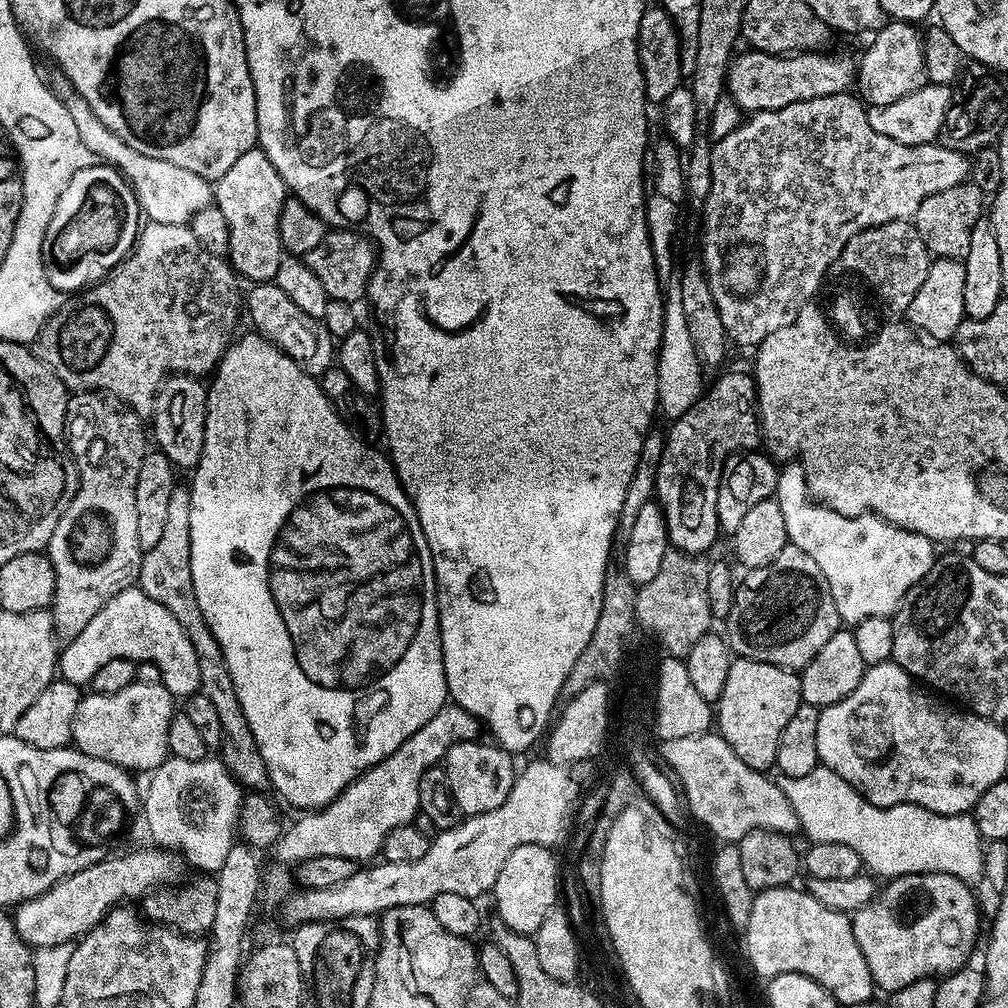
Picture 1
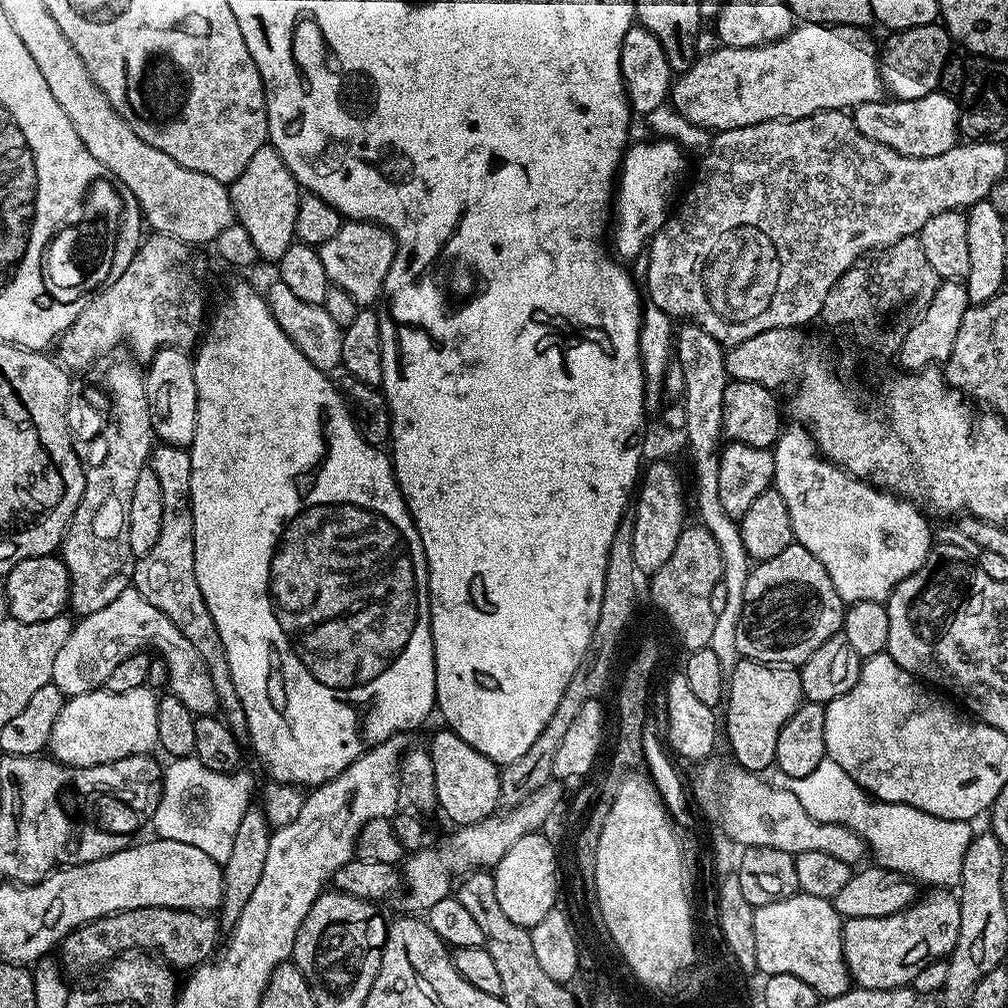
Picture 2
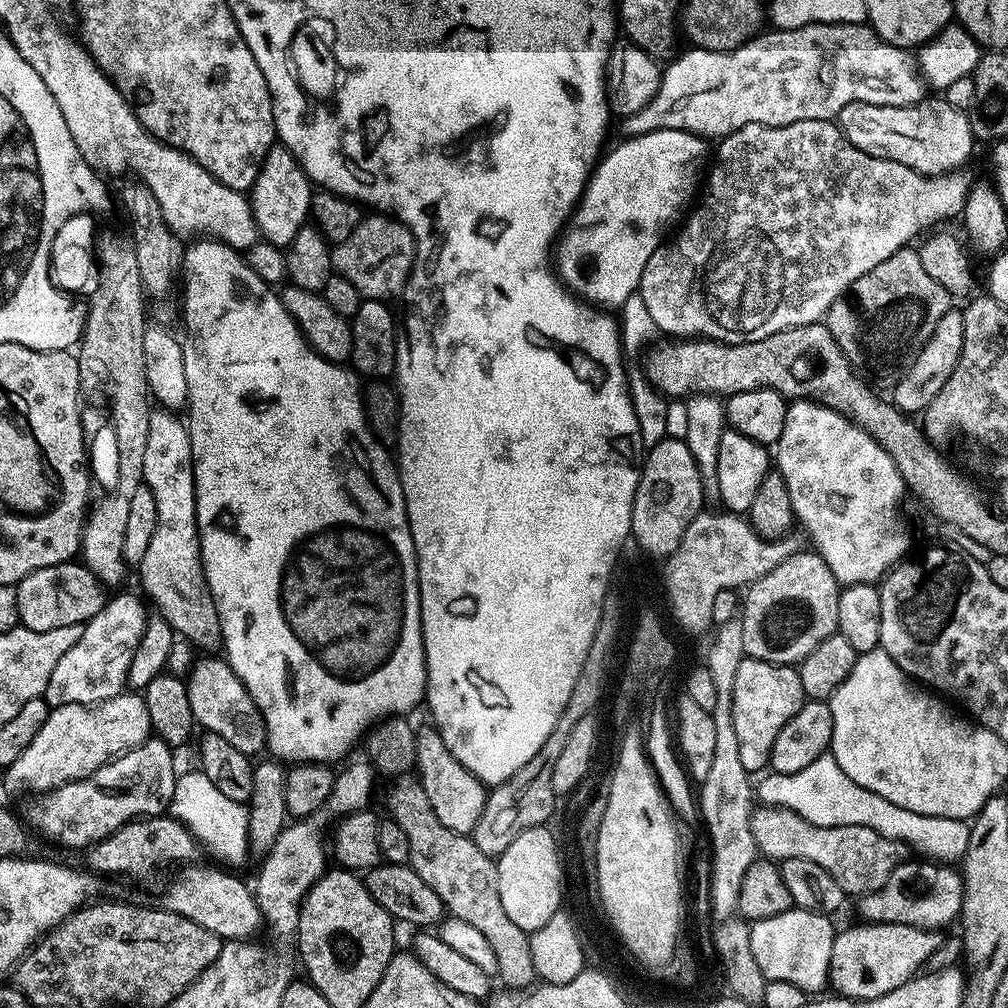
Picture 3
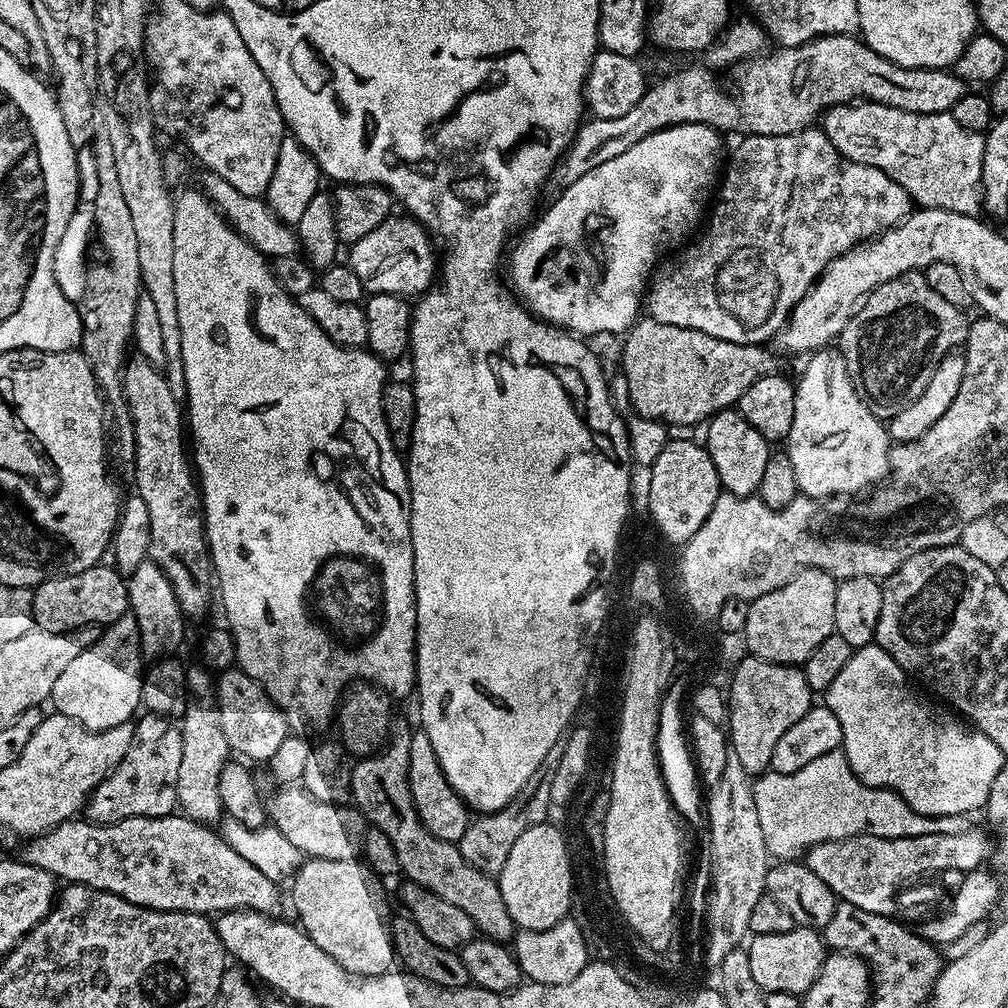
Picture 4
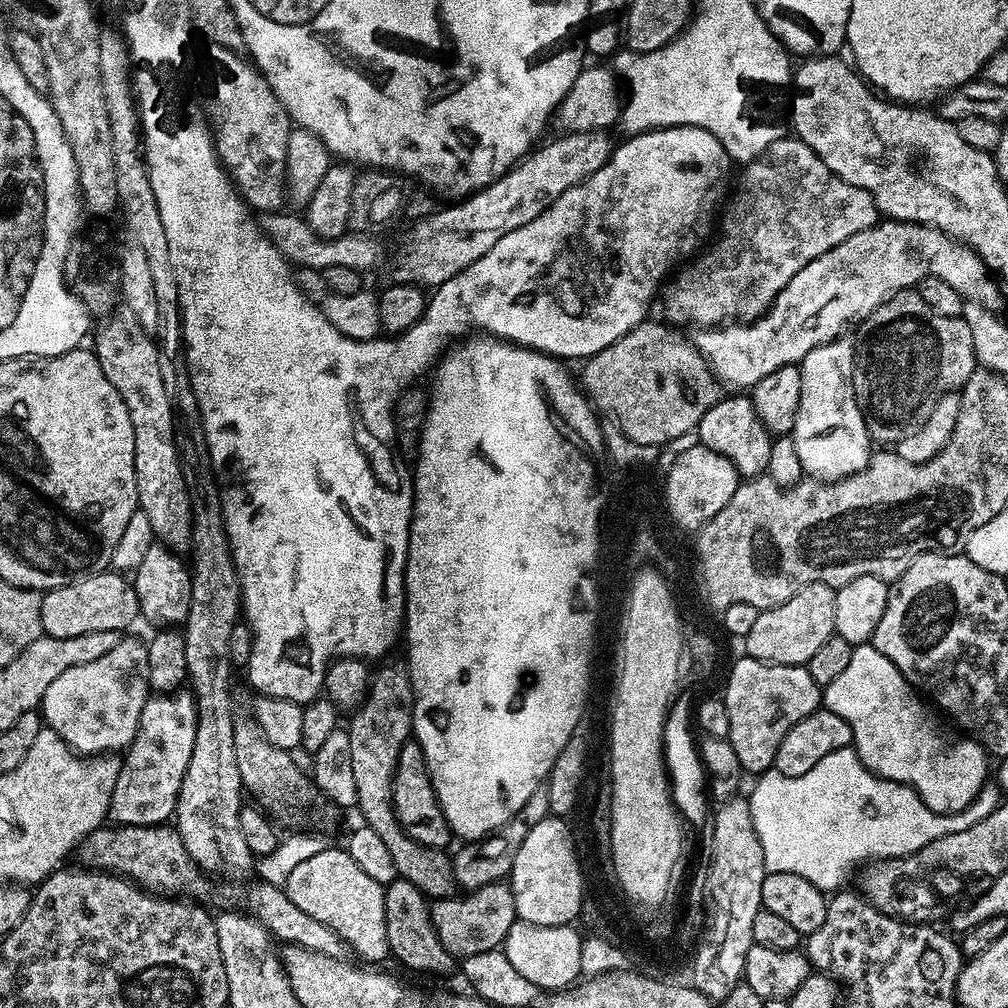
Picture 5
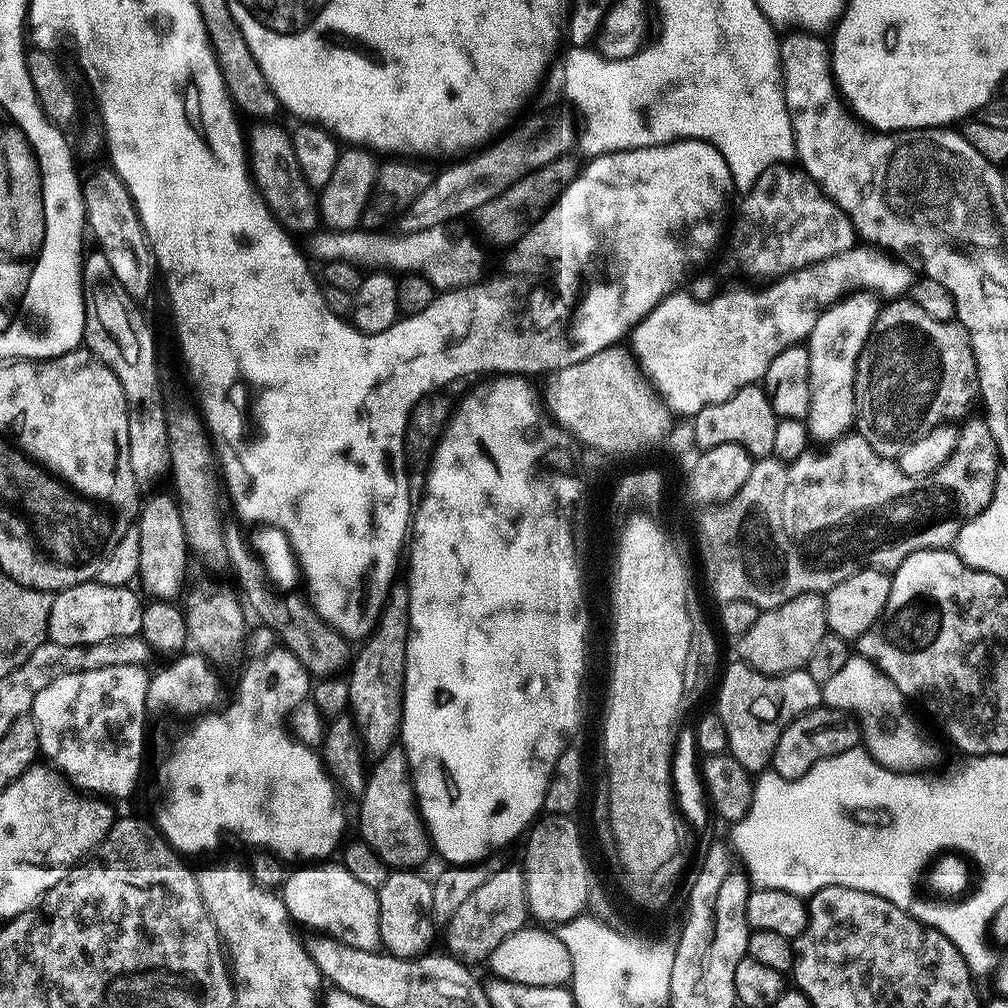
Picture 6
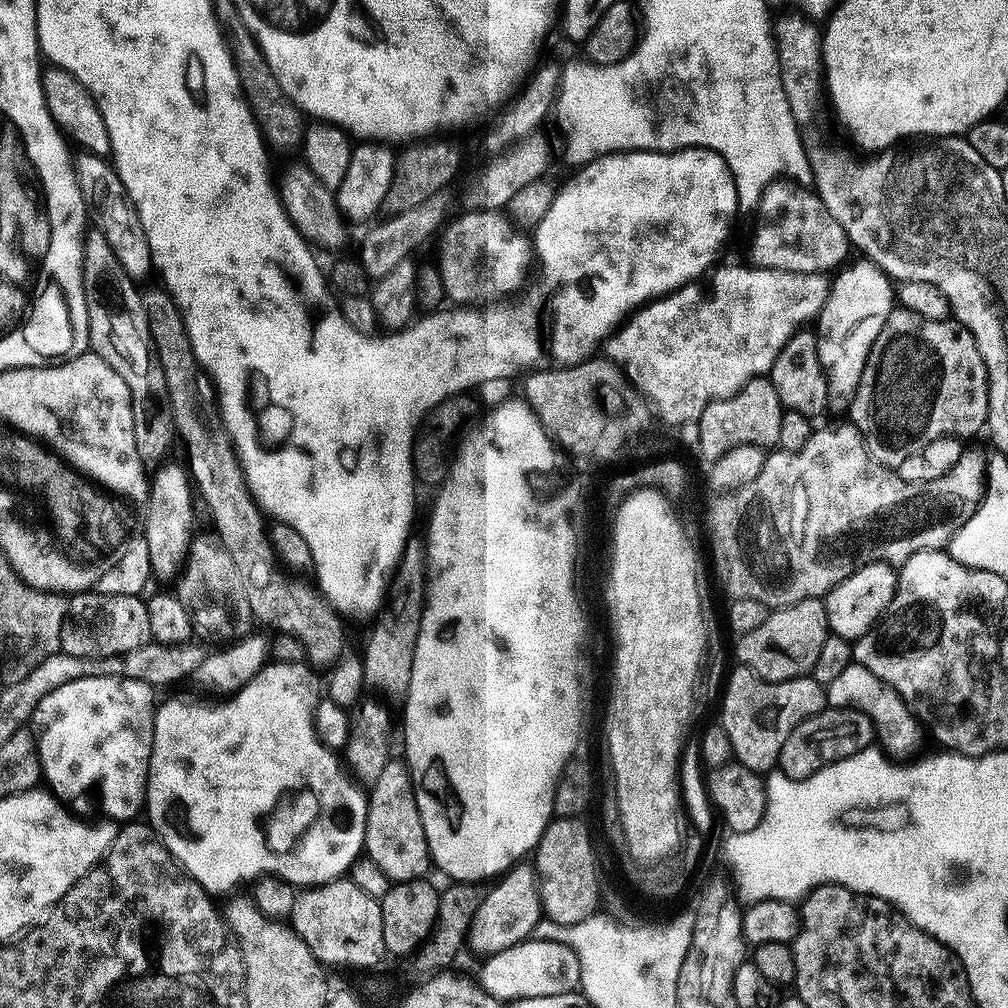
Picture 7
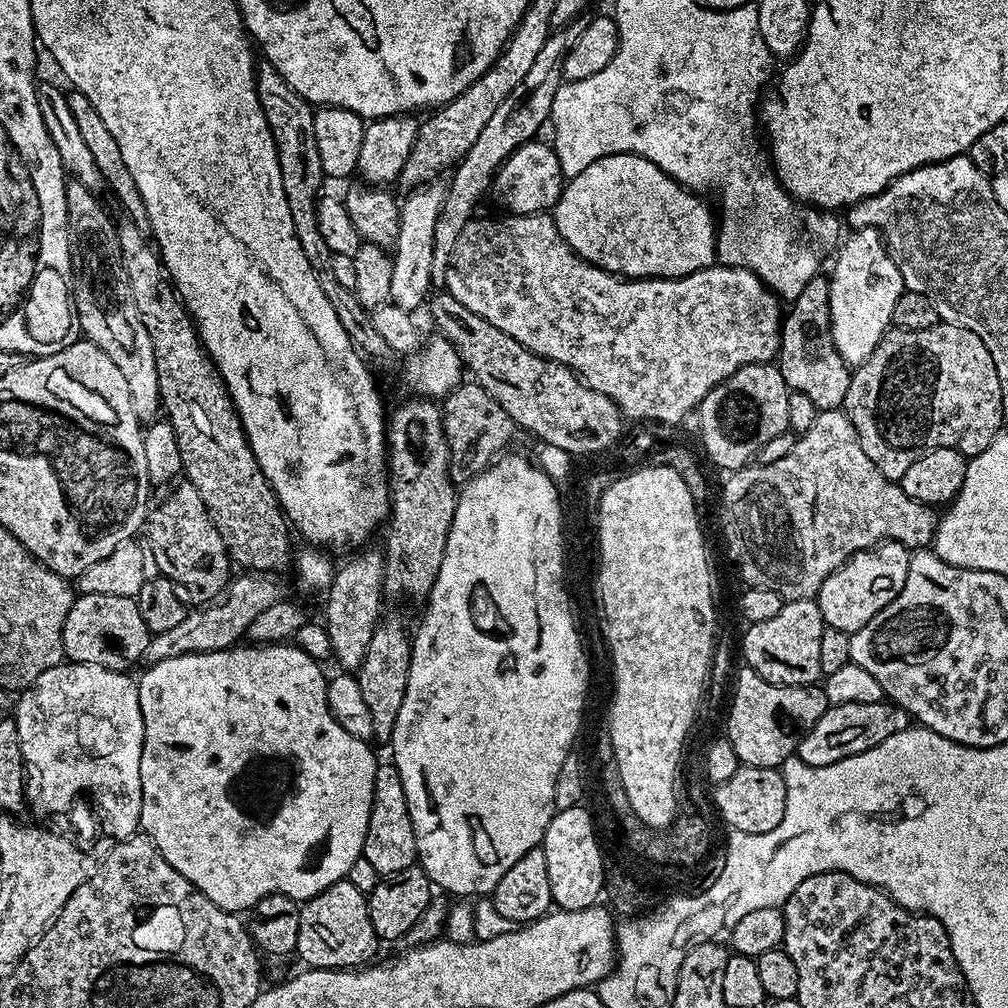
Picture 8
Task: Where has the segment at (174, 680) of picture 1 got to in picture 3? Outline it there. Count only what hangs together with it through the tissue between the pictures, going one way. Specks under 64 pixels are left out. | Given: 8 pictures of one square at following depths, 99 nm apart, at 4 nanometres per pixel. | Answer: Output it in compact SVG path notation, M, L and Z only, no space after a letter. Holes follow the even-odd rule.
M124 592L113 600L111 597L103 610L84 625L82 638L62 654L58 666L54 666L54 674L50 674L50 682L43 695L49 709L67 704L101 704L125 691L130 658L134 658L134 650L138 650L138 642L148 627L145 601L137 596ZM208 654L196 664L192 677L187 677L188 693L190 694L190 706L197 725L204 732L219 734L226 738L230 746L235 746L242 754L249 758L255 757L255 752L264 752L268 731L264 728L264 719L260 713L260 707L250 698L246 686L234 674L227 659L216 654Z

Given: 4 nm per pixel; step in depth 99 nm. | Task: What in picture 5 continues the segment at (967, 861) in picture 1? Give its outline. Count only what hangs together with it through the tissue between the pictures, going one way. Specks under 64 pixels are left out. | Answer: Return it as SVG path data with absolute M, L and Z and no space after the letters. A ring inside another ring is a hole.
M851 747L834 750L834 754L826 754L826 758L822 758L822 762L814 766L814 770L806 770L806 774L798 778L790 778L778 771L769 770L757 780L760 781L757 782L752 796L750 795L750 803L752 825L762 846L765 869L768 872L798 874L806 878L806 882L822 890L839 889L843 885L840 883L843 882L844 875L855 864L860 866L865 862L908 856L942 835L966 830L971 824L986 818L998 805L997 789L986 786L977 796L976 801L962 812L951 814L932 812L912 788L893 780L884 780L868 771Z

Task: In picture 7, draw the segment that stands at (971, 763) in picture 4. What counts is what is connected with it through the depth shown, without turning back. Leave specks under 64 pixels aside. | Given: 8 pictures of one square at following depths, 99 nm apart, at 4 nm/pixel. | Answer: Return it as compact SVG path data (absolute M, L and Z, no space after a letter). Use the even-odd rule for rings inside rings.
M852 663L826 685L829 705L833 708L853 708L864 712L876 726L878 740L885 749L893 748L896 752L910 752L920 744L922 725L916 715L908 709L906 701L895 692L878 674L870 674L866 666Z

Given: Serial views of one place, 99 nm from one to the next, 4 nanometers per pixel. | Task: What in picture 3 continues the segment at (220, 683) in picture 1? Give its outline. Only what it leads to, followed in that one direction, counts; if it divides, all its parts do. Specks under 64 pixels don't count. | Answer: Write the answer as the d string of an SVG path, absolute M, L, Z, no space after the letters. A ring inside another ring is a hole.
M163 406L149 411L148 429L146 430L146 454L142 454L142 483L148 487L150 494L154 494L154 506L158 506L158 522L154 526L154 538L150 538L150 547L146 550L146 558L142 558L142 562L138 566L140 572L140 584L144 587L143 595L156 603L155 611L163 617L164 621L172 627L177 637L189 640L196 648L201 648L201 653L216 654L221 651L224 635L222 634L222 626L220 625L220 615L216 609L214 598L210 594L210 586L206 582L206 574L204 573L204 563L202 562L202 554L200 553L200 531L198 530L198 518L196 517L196 483L194 482L194 470L192 469L192 443L188 437L188 426L183 419L180 420L175 411L169 410Z

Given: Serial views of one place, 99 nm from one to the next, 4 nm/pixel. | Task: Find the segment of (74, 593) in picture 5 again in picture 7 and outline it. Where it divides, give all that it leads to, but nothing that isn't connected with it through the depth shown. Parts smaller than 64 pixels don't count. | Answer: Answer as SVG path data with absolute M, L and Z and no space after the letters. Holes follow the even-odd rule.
M95 590L75 593L68 600L68 616L62 622L60 651L107 662L111 656L124 658L128 653L144 648L152 640L148 605L140 596L102 594Z

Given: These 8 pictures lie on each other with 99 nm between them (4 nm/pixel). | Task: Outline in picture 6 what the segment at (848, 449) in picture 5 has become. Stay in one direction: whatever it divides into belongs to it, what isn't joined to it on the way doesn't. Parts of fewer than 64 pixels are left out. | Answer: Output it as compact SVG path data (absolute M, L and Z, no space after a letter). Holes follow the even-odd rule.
M861 290L849 294L821 314L808 336L806 347L810 358L810 410L806 423L808 435L813 441L835 442L855 425L856 363L872 333L881 307L881 301L871 293Z

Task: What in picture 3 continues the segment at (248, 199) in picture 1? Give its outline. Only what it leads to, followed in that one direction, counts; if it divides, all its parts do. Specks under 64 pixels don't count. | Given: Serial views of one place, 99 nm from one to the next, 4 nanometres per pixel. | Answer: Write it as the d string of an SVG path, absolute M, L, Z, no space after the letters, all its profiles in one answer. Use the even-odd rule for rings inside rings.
M275 143L266 154L266 158L260 167L258 178L254 186L250 189L250 199L252 202L252 213L256 219L256 228L259 229L261 237L270 244L276 244L282 249L287 249L290 242L294 242L294 234L309 219L312 206L312 194L314 185L304 172L304 167L297 162L291 150L282 143Z

